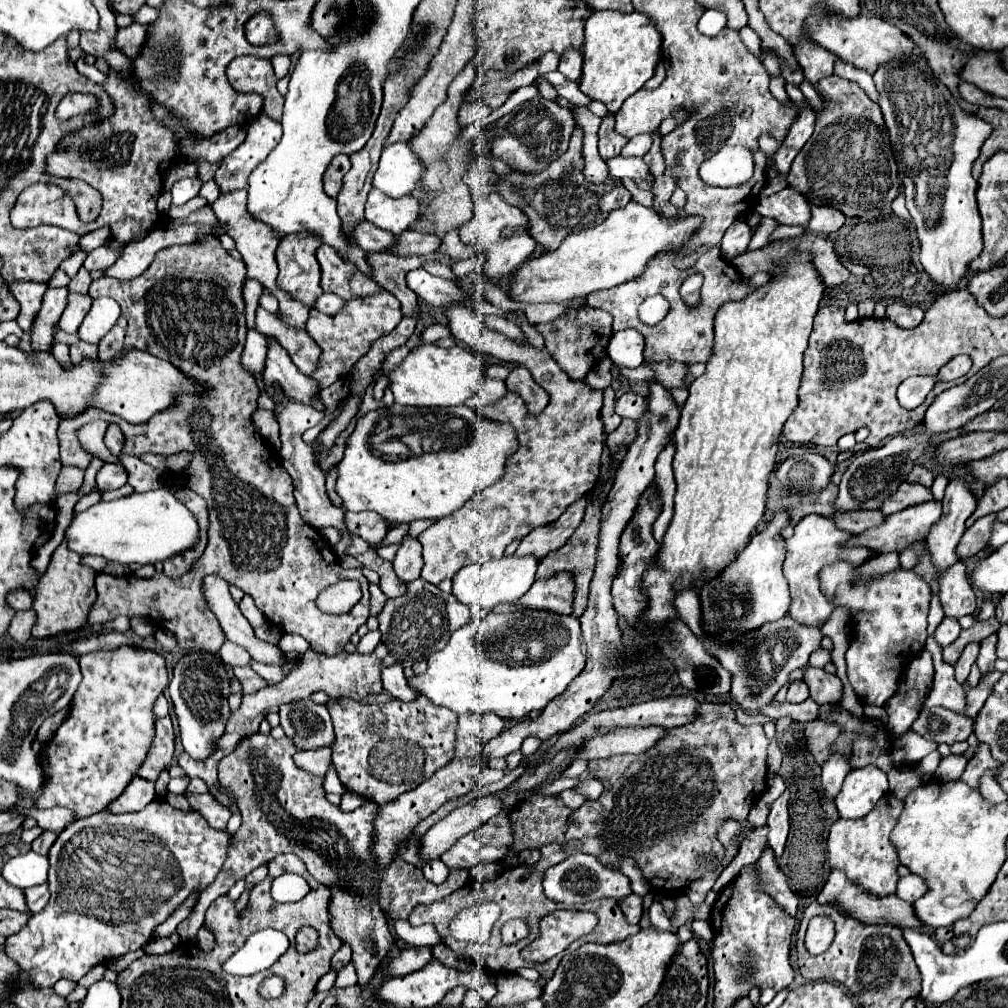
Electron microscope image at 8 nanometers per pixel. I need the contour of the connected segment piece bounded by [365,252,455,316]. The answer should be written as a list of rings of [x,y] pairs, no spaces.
[[[365,252],[365,258],[371,268],[371,278],[401,302],[403,314],[411,314],[411,316],[417,316],[419,308],[417,308],[417,294],[409,290],[405,282],[405,274],[413,268],[419,268],[427,261],[437,261],[447,266],[455,263],[449,256],[436,252],[405,258],[393,258],[391,254],[383,254],[383,252]]]

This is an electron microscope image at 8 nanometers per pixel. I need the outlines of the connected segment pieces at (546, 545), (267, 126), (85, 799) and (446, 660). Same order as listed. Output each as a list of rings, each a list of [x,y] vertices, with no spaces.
[[[581,496],[577,502],[573,502],[565,510],[565,514],[559,520],[555,520],[553,524],[547,524],[547,526],[533,528],[521,540],[521,544],[517,548],[517,554],[525,556],[525,554],[533,552],[537,556],[537,560],[541,560],[547,552],[557,550],[561,544],[565,544],[569,540],[569,536],[575,532],[575,528],[583,520],[585,508],[587,508],[587,500],[585,500],[585,496]]]
[[[267,114],[255,116],[247,126],[247,140],[241,144],[225,162],[221,162],[215,182],[221,188],[221,194],[247,188],[251,172],[269,156],[269,152],[281,140],[281,124],[273,122]]]
[[[119,646],[115,650],[95,650],[79,658],[83,682],[71,700],[71,710],[65,722],[57,728],[53,738],[45,744],[39,764],[43,768],[45,784],[43,794],[35,800],[35,808],[69,808],[75,818],[87,818],[105,810],[115,802],[129,782],[137,776],[137,770],[147,758],[147,752],[153,744],[155,712],[153,706],[157,698],[167,688],[169,676],[165,668],[165,658],[153,650],[143,650],[137,646]]]
[[[529,610],[529,614],[489,614],[483,620],[473,620],[467,626],[455,630],[447,646],[429,656],[429,668],[423,676],[409,680],[415,692],[425,692],[429,700],[439,706],[447,706],[457,714],[495,712],[505,720],[521,720],[533,710],[543,710],[555,696],[563,694],[567,686],[585,668],[585,644],[581,642],[581,628],[575,616],[545,614]]]

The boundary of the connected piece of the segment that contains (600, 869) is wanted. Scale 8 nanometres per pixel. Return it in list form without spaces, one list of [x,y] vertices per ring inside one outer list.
[[[571,854],[567,860],[549,868],[545,874],[545,880],[543,880],[543,890],[551,900],[565,902],[568,906],[599,900],[599,898],[623,900],[633,892],[631,880],[625,874],[613,872],[605,866],[599,866],[597,858],[593,858],[589,854]]]

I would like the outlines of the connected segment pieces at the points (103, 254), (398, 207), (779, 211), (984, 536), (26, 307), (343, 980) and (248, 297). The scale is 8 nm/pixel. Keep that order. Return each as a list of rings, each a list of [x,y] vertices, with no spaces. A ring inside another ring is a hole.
[[[111,240],[107,246],[101,246],[101,248],[93,250],[93,252],[85,258],[83,266],[85,266],[89,272],[93,272],[93,270],[107,270],[109,266],[113,266],[113,264],[117,262],[117,258],[121,258],[123,248],[125,248],[125,246],[123,246],[121,242]]]
[[[373,188],[365,204],[365,218],[391,234],[401,234],[419,220],[419,210],[419,200],[415,196],[389,198],[381,190]]]
[[[785,188],[771,196],[761,196],[755,210],[767,218],[777,220],[779,224],[787,226],[807,226],[811,212],[809,202],[801,192],[795,188]]]
[[[989,514],[989,516],[979,518],[971,528],[965,530],[965,534],[961,536],[961,540],[957,544],[957,556],[961,560],[973,558],[977,552],[981,552],[987,546],[993,522],[995,522],[995,516]]]
[[[13,282],[13,284],[9,284],[9,290],[17,298],[17,302],[21,304],[17,324],[25,332],[29,332],[33,316],[41,308],[41,300],[43,300],[43,294],[47,290],[47,284],[45,282]]]
[[[349,962],[345,968],[341,968],[341,970],[339,970],[335,986],[343,988],[343,986],[353,986],[353,984],[357,984],[357,974],[355,974],[355,964],[353,964],[353,962]]]
[[[245,278],[243,282],[243,302],[245,302],[245,320],[247,326],[255,326],[255,308],[259,306],[259,296],[263,294],[261,282]]]

